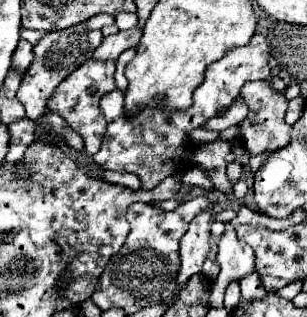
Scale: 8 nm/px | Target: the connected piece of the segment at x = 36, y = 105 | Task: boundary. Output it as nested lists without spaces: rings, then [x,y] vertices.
[[[77,24],[77,26],[69,26],[65,30],[55,30],[45,34],[37,46],[35,46],[35,60],[31,64],[31,68],[27,70],[27,74],[21,80],[21,86],[17,90],[17,100],[25,106],[27,110],[27,118],[31,120],[39,120],[47,108],[47,98],[55,92],[55,88],[81,64],[85,64],[91,56],[93,50],[97,50],[97,46],[101,44],[103,34],[101,30],[89,30],[85,24]]]

